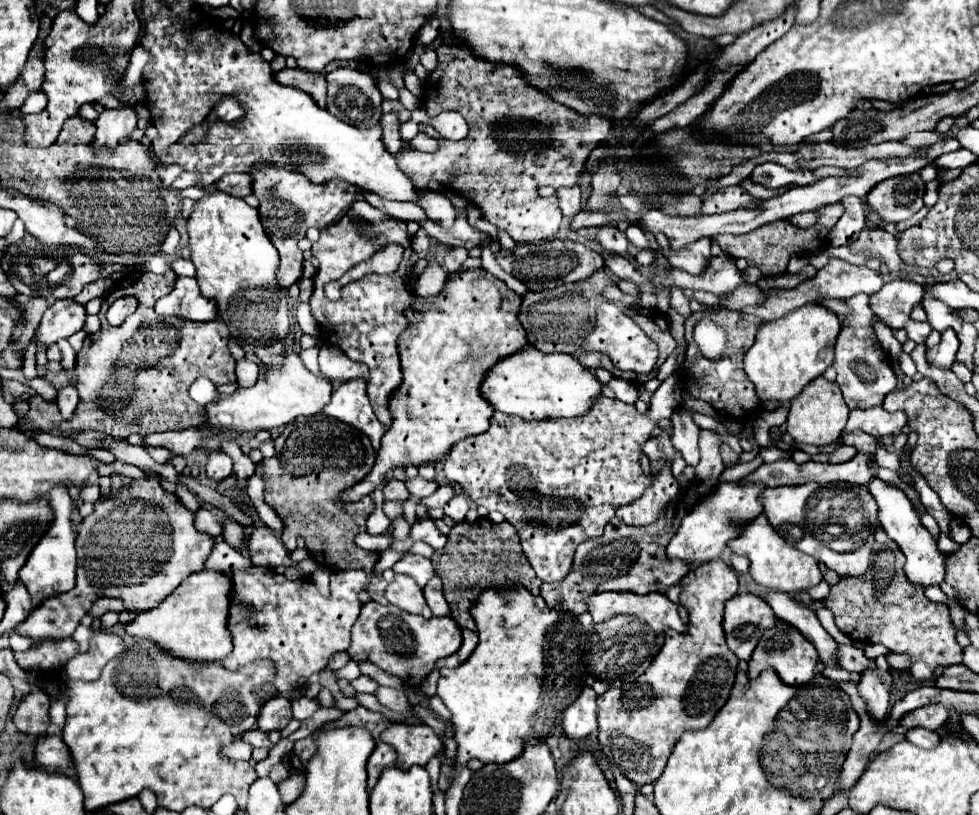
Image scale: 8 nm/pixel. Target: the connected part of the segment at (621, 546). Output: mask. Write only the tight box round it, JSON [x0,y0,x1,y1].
[542,430,724,614]

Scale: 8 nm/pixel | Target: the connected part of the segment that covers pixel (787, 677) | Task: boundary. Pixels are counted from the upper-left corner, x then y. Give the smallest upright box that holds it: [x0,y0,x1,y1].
[748,622,818,686]

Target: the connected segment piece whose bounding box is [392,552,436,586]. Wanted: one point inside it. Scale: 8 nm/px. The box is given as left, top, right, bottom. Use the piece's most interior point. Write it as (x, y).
(420, 568)

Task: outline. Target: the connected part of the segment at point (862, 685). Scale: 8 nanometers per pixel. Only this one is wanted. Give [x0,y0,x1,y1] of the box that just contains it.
[858,658,890,720]

